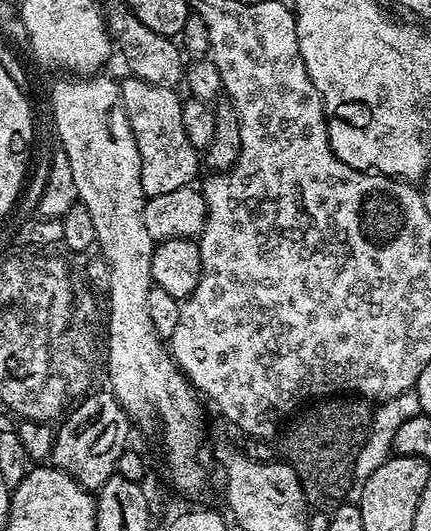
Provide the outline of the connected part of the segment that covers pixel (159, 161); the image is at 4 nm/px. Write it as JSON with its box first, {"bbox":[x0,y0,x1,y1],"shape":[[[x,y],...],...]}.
{"bbox":[120,74,199,197],"shape":[[[132,74],[126,75],[126,80],[120,81],[121,97],[125,103],[125,113],[129,119],[131,130],[135,134],[135,142],[139,146],[141,159],[141,185],[146,197],[168,194],[171,190],[188,188],[194,183],[199,168],[199,152],[187,142],[187,133],[183,131],[183,114],[181,113],[182,97],[174,89],[165,84],[152,84],[147,80],[140,80]]]}

